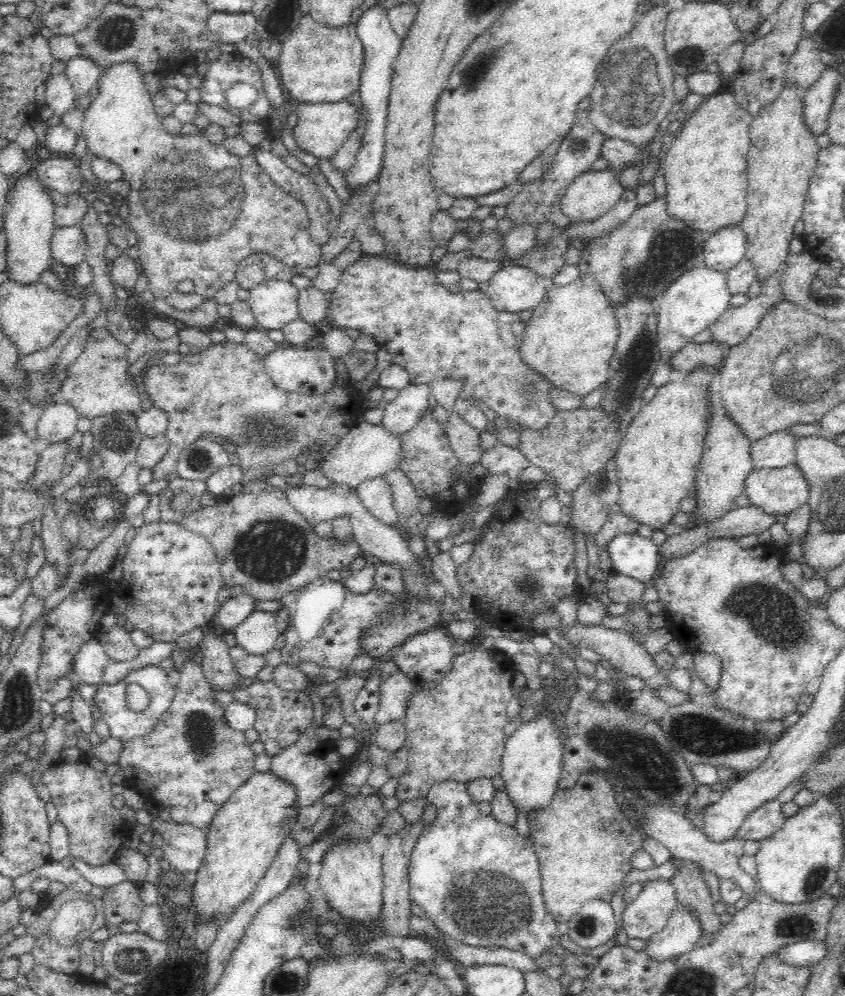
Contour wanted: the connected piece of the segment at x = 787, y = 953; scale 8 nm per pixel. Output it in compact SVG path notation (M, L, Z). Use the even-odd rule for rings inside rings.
M807 940L802 942L793 942L777 950L779 958L785 964L794 966L813 967L825 957L827 946L824 940Z

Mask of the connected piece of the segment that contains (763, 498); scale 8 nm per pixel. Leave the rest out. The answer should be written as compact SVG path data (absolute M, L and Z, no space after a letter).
M796 463L784 468L753 469L744 480L743 494L750 505L766 514L785 515L807 503L808 481Z

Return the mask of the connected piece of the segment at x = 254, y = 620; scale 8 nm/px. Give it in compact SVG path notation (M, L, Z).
M252 611L244 622L232 629L237 645L249 654L264 656L274 649L281 632L276 627L275 613Z

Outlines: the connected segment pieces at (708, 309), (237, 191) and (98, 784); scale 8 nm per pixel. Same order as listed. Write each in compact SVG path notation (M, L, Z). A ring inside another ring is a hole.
M701 263L681 274L663 292L657 302L658 322L656 326L657 345L662 358L668 360L686 343L692 342L696 334L706 330L731 307L730 298L733 294L728 291L725 280L726 273L716 271Z
M121 62L109 66L99 77L98 95L93 98L90 106L83 112L83 135L87 142L87 148L93 153L93 156L108 159L116 164L122 171L122 179L130 184L131 191L128 193L126 203L129 206L129 215L125 220L125 224L131 230L134 230L137 235L137 245L139 248L139 260L143 266L143 272L147 276L147 288L152 292L156 299L165 299L171 292L176 290L176 286L184 279L193 280L195 293L203 296L204 299L212 299L214 294L224 286L227 282L235 280L235 274L240 262L249 254L255 252L264 252L284 263L293 274L302 275L304 268L317 266L322 259L322 251L319 244L316 244L311 237L309 231L309 218L306 207L303 202L288 195L275 182L272 182L270 176L262 171L258 165L254 155L250 153L248 156L240 157L230 154L222 144L212 144L204 134L197 133L192 135L170 134L161 123L161 117L157 115L152 97L148 93L143 74L140 73L136 63Z
M85 759L76 763L62 760L43 772L41 782L48 788L50 798L57 807L57 820L67 828L69 857L78 858L90 866L115 863L115 855L122 848L129 830L119 809L112 805L113 784L105 771L94 769Z

